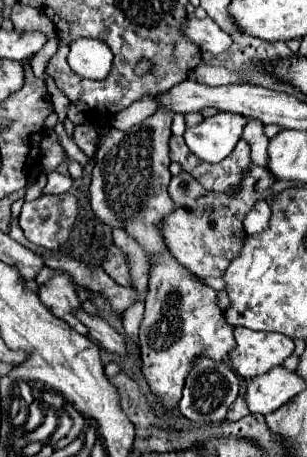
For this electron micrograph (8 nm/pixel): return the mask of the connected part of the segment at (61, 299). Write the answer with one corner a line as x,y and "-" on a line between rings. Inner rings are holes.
63,273
53,275
39,289
39,297
49,307
49,311
53,315
57,315
65,323
69,323
77,333
87,335
85,325
75,317
75,311
81,307
81,303
79,303
79,297
77,297
77,293
75,293
75,289
73,289
67,275
63,275

